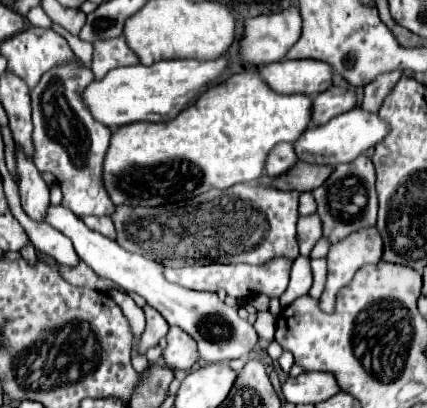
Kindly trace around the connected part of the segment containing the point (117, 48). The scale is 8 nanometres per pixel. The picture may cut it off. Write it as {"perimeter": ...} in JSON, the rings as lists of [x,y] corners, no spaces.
{"perimeter":[[[123,36],[107,40],[107,42],[95,42],[93,48],[95,48],[95,52],[93,52],[91,70],[93,70],[95,78],[103,78],[109,70],[119,68],[119,66],[139,64],[139,58],[129,50]]]}

